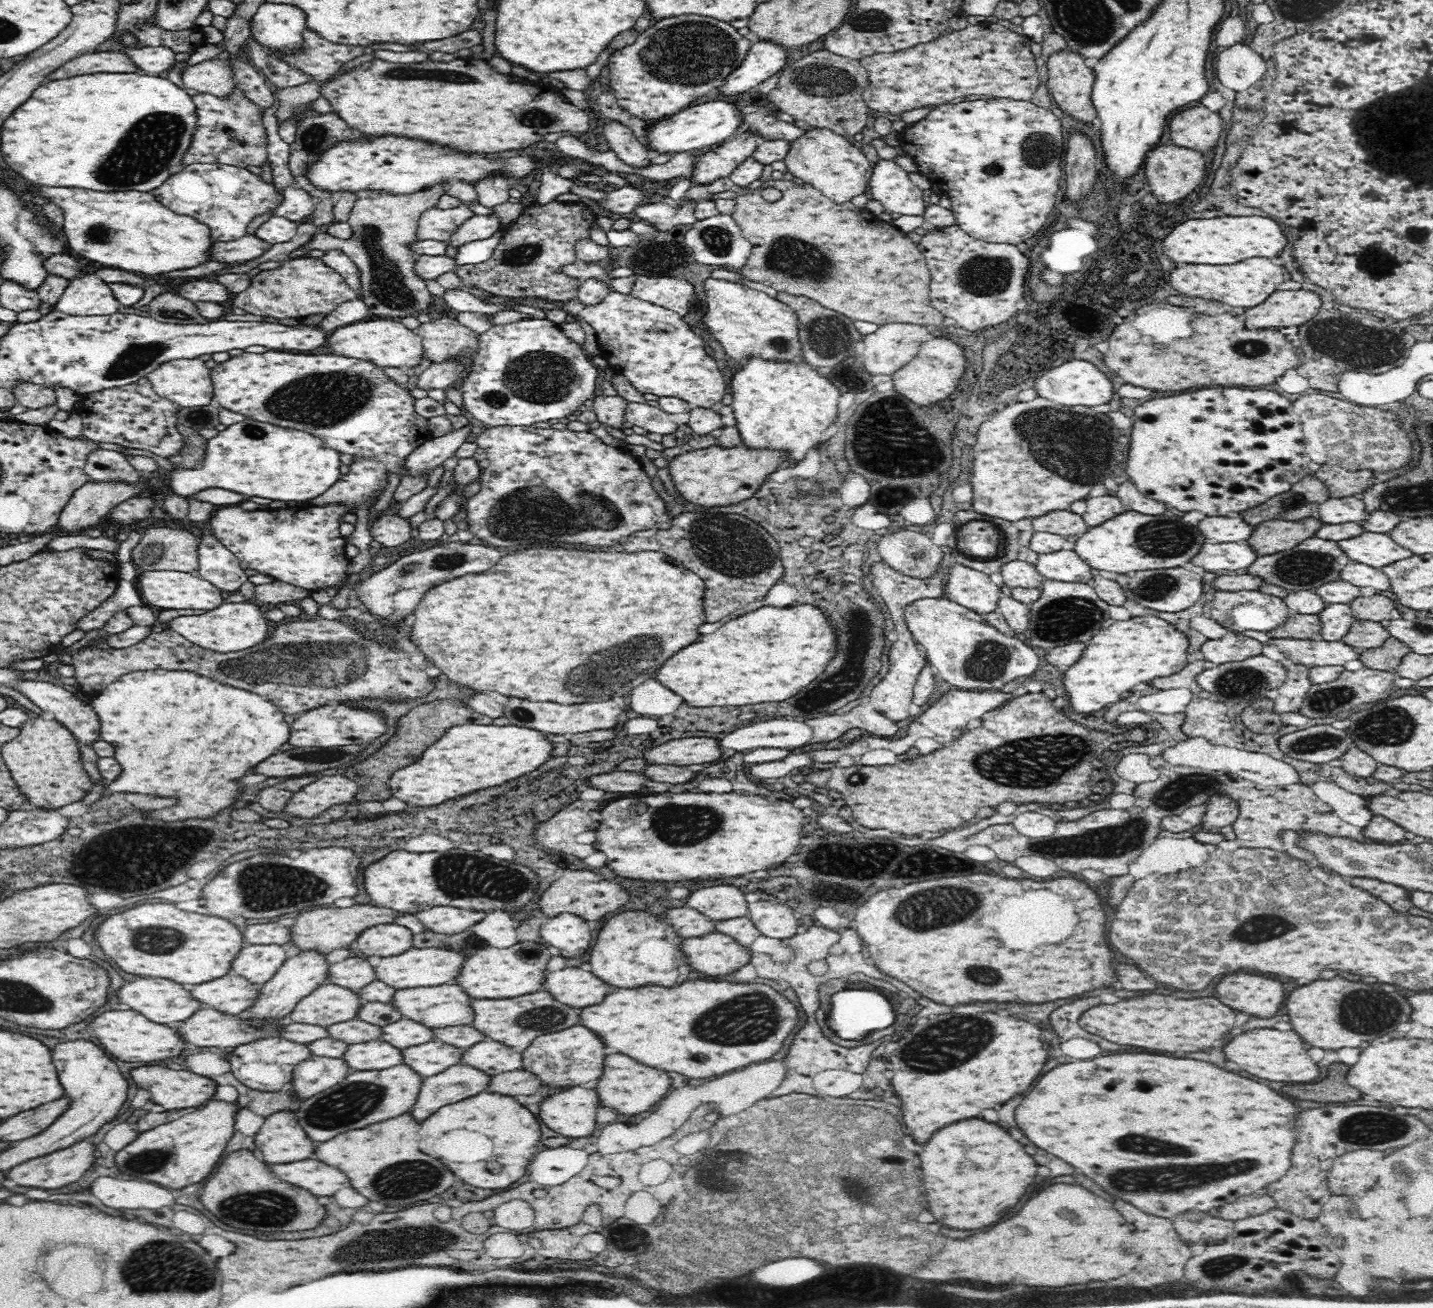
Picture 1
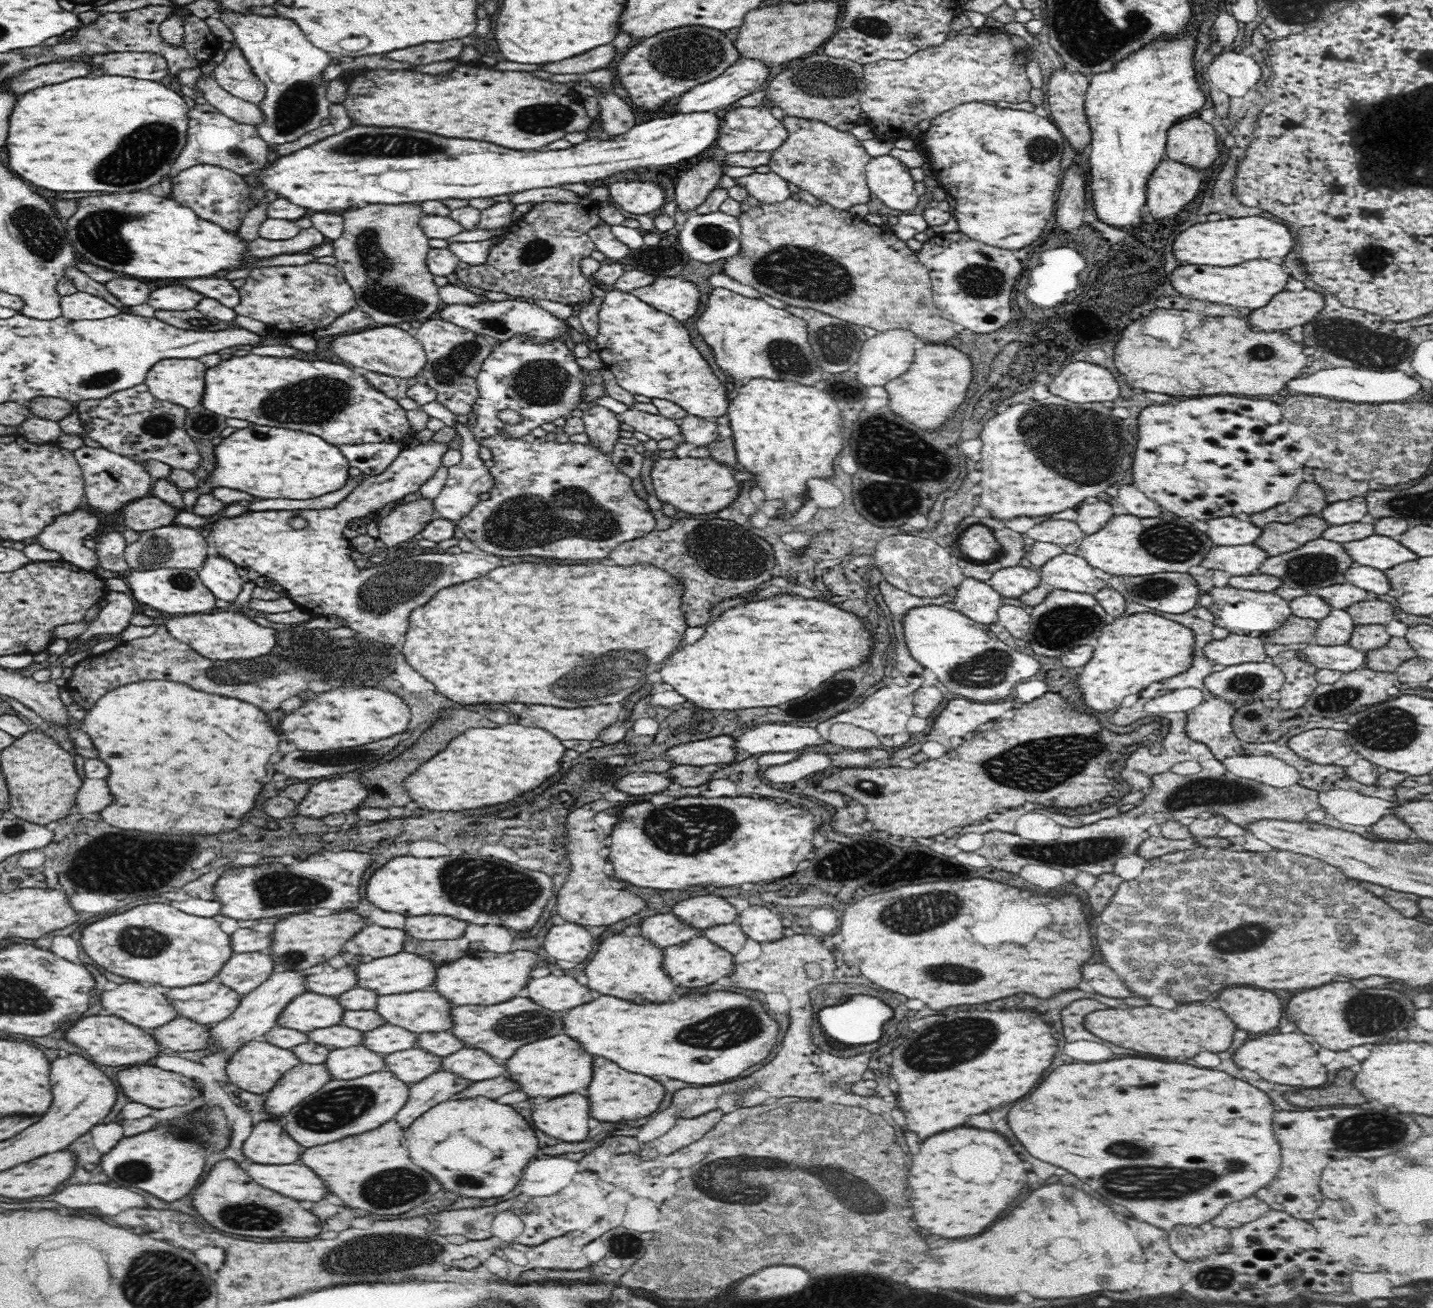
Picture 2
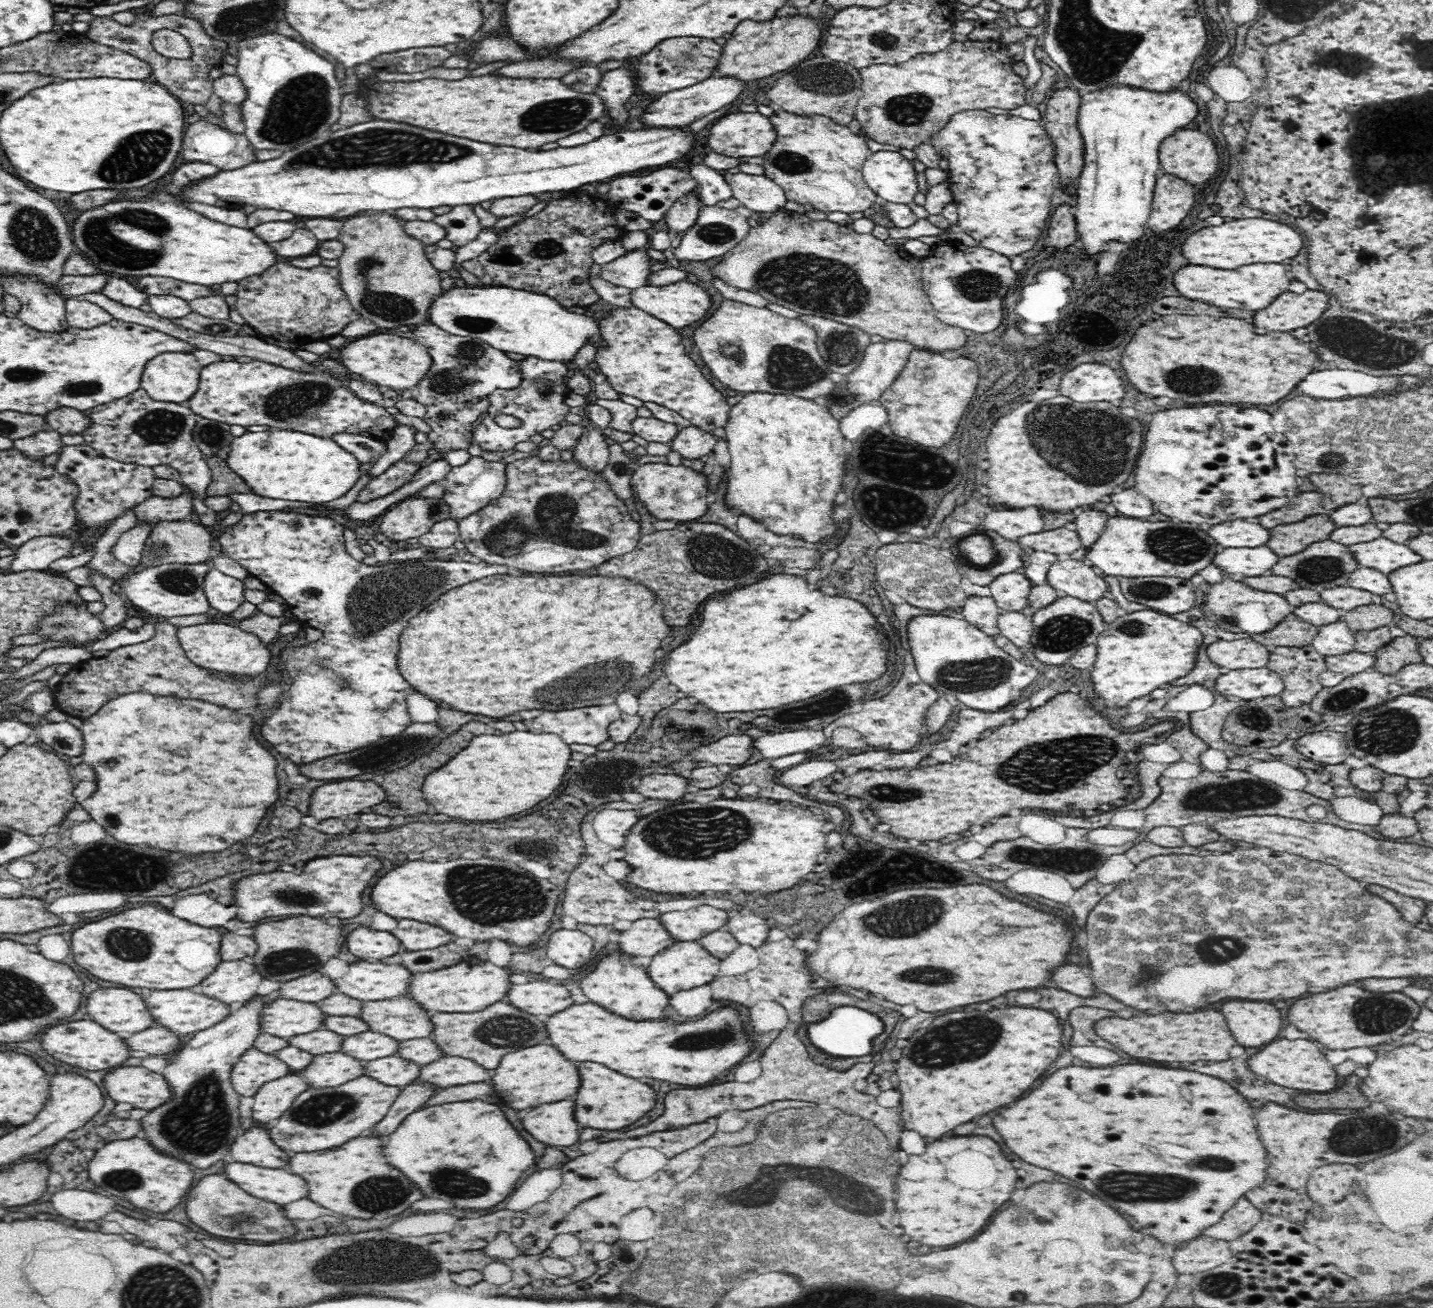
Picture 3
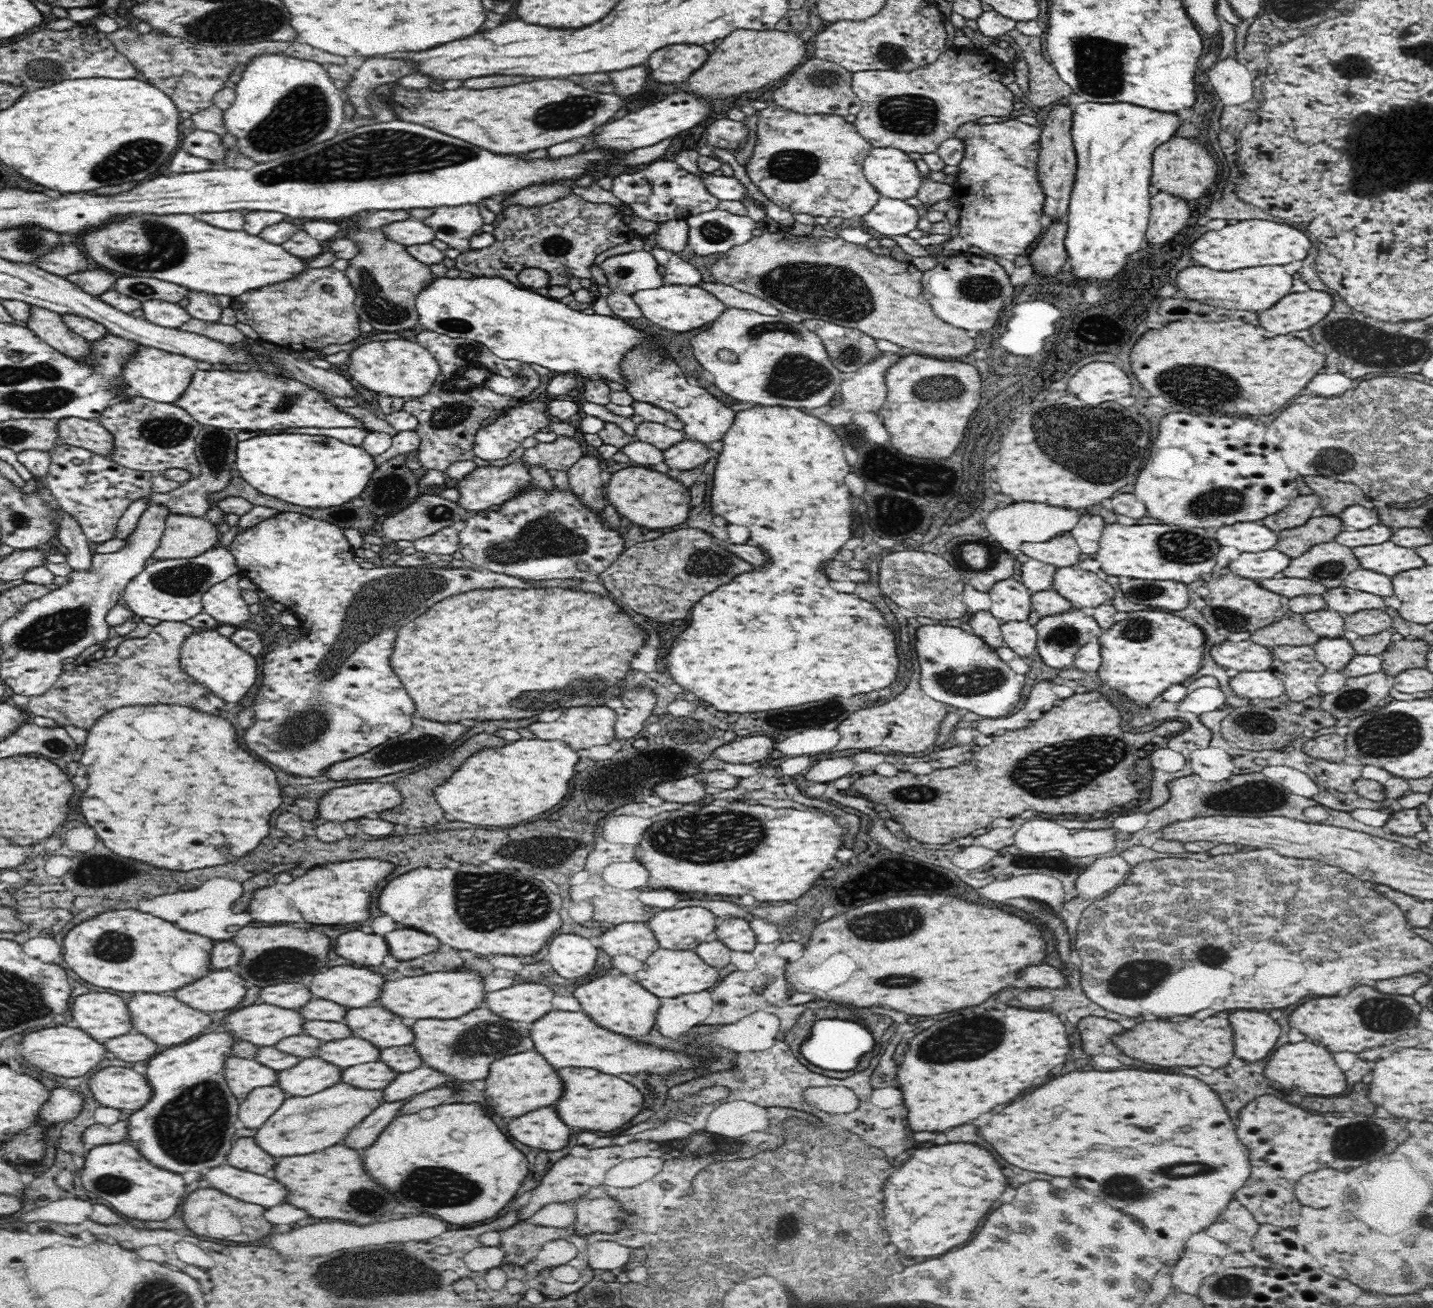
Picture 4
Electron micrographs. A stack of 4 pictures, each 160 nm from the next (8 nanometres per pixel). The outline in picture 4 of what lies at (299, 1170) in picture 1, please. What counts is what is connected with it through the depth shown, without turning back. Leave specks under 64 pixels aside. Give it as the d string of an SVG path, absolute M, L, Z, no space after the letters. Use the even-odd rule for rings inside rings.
M227 1163L209 1168L202 1173L201 1179L228 1196L236 1196L238 1200L248 1200L264 1208L282 1204L286 1196L286 1188L276 1180L252 1174L247 1169L234 1168Z

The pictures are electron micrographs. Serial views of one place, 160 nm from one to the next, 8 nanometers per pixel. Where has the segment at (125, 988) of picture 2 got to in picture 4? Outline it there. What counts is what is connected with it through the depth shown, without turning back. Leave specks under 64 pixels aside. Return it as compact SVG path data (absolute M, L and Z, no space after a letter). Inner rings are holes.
M82 994L71 1004L71 1009L76 1026L96 1040L108 1040L132 1031L132 1014L124 999L116 994Z

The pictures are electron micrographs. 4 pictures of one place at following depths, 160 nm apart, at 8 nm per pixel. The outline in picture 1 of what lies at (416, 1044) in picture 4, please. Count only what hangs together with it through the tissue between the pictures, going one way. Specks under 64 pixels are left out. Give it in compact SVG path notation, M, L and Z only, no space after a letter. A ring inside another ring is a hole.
M538 990L514 998L472 999L471 1005L474 1011L474 1021L471 1022L471 1026L485 1034L486 1038L498 1040L520 1053L530 1046L535 1038L576 1026L580 1020L580 1009L562 1004L547 990Z

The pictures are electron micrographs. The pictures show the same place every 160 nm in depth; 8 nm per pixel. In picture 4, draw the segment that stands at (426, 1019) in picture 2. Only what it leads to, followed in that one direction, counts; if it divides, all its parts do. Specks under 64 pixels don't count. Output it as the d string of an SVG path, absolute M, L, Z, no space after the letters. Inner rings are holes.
M383 1005L350 1008L344 1021L346 1026L351 1028L353 1036L370 1040L380 1050L411 1045L415 1039L415 1033L410 1027L411 1022L398 1017Z

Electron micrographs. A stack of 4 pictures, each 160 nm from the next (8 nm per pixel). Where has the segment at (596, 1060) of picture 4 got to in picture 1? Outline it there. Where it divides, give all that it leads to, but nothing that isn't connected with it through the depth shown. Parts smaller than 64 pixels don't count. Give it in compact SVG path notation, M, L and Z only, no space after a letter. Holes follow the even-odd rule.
M692 980L676 988L646 986L636 990L616 990L604 998L604 1002L582 1008L579 1024L584 1024L604 1036L604 1044L616 1052L624 1052L640 1064L652 1064L652 1068L664 1068L666 1072L678 1072L688 1078L714 1078L744 1068L754 1062L770 1060L780 1048L784 1038L798 1026L800 1014L780 991L760 984L732 984L714 980Z

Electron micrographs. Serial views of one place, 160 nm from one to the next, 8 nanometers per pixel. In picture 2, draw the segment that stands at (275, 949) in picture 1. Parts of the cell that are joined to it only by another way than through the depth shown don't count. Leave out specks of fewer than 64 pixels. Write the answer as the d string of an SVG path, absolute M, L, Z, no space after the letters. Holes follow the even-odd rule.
M234 953L215 978L218 982L245 995L258 988L273 974L274 959L263 953Z

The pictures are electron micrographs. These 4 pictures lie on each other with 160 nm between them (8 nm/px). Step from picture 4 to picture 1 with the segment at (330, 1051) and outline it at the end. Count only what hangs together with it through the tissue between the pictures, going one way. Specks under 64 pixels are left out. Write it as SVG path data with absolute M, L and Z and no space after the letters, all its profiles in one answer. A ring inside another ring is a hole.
M408 1019L398 1020L392 1024L387 1024L382 1028L380 1040L388 1041L388 1044L395 1045L396 1048L407 1049L411 1046L427 1043L434 1040L434 1029L418 1021Z

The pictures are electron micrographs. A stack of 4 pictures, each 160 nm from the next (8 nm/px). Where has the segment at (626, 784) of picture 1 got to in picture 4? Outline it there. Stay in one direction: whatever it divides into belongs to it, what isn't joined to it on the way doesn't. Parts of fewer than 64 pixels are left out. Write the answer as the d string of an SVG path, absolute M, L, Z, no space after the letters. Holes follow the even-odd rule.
M692 776L677 778L676 780L666 780L654 786L654 794L668 802L680 802L680 804L690 804L698 802L707 797L711 790L704 782L696 780Z

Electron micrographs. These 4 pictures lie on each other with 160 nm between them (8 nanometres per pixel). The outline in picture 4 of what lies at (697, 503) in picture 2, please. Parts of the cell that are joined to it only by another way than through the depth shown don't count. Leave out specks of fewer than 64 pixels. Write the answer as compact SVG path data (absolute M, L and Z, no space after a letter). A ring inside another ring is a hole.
M632 466L607 476L604 497L620 518L625 516L644 531L672 528L676 524L682 524L692 509L690 491L686 490L682 483L670 480L656 470L648 470L648 467Z

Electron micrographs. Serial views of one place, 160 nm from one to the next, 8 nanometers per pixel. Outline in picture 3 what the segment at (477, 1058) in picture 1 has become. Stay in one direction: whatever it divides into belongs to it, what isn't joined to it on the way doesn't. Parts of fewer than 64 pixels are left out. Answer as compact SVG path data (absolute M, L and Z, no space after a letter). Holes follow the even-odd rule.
M442 1056L430 1064L423 1065L415 1083L430 1083L438 1089L446 1089L480 1083L488 1078L490 1078L488 1069L476 1064L474 1060L462 1056Z

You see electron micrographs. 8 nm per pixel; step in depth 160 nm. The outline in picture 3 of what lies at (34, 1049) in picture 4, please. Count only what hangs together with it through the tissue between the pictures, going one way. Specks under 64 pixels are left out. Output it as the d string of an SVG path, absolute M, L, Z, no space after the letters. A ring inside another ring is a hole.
M80 1020L80 1022L68 1022L68 1024L54 1026L48 1032L44 1032L42 1048L44 1048L44 1052L54 1056L56 1060L70 1064L74 1068L80 1068L84 1072L111 1070L118 1067L127 1058L136 1055L124 1039L125 1035L118 1033L116 1036L114 1032L110 1032L102 1026L102 1024L96 1024L96 1021L92 1020Z

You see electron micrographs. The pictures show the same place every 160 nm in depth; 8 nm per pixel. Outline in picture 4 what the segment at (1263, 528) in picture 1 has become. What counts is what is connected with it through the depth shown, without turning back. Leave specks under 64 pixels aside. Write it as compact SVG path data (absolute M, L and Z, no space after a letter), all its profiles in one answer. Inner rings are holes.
M1339 516L1312 517L1306 524L1278 532L1275 548L1284 552L1291 559L1296 558L1308 552L1316 544L1335 541L1336 536L1344 529L1342 519Z

